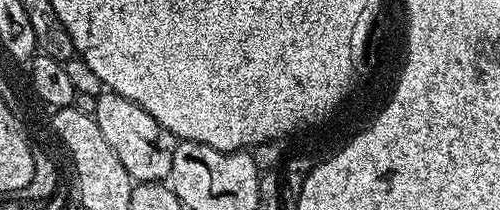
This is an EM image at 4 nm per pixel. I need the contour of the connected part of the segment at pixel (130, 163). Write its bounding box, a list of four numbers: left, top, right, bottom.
[93,90,176,184]

